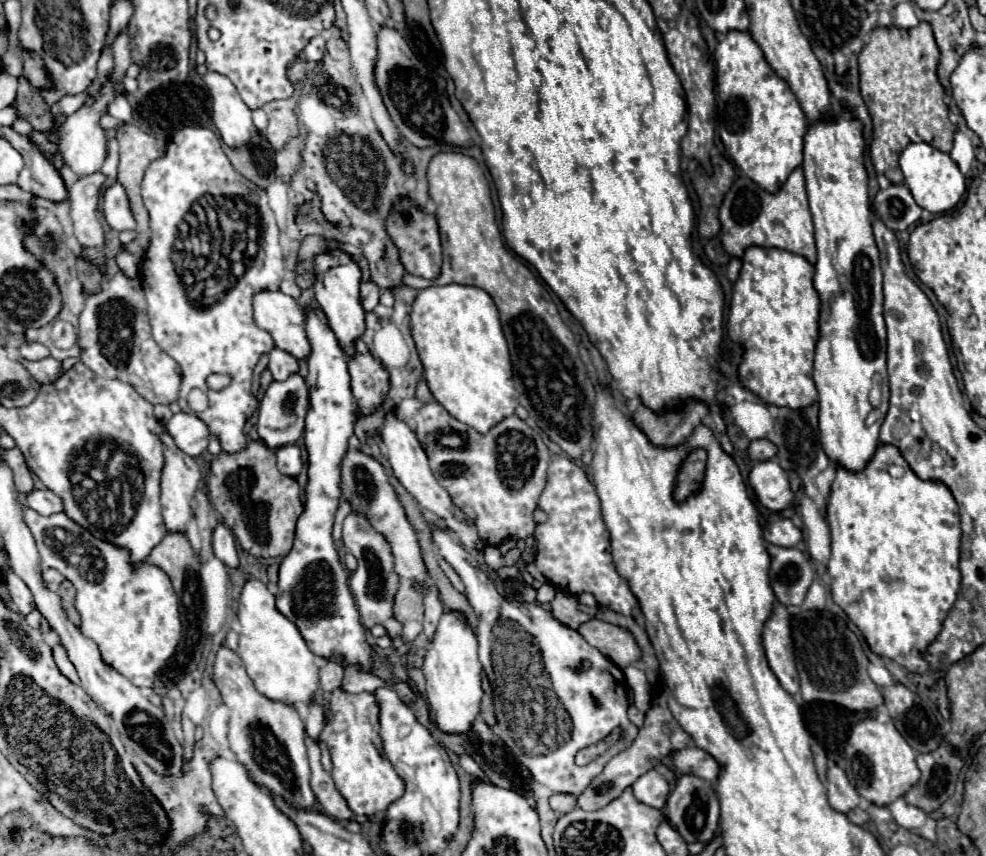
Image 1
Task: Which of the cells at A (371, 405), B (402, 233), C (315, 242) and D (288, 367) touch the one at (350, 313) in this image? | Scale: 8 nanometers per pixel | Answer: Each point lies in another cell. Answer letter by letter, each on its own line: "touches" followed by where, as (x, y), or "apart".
A: touches (354, 347)
B: apart
C: touches (320, 254)
D: apart

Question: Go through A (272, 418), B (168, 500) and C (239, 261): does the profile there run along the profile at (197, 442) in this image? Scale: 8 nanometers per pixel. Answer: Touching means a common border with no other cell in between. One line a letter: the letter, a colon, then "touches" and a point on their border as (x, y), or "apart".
A: apart
B: touches (179, 447)
C: touches (204, 422)

